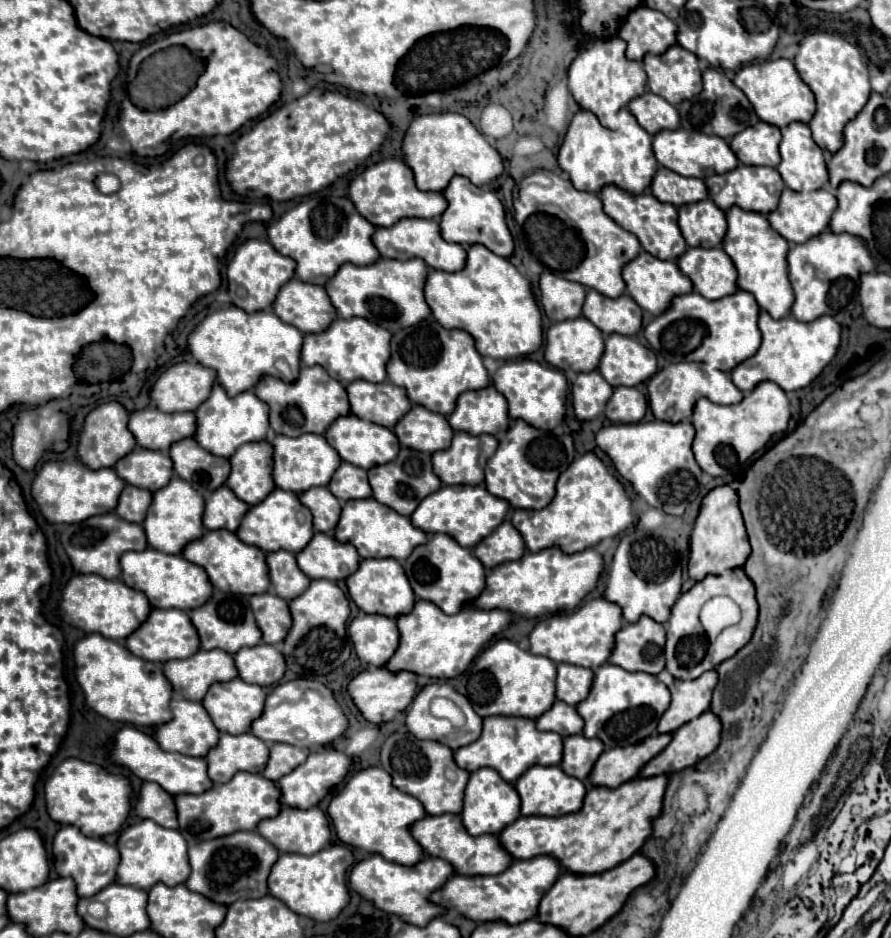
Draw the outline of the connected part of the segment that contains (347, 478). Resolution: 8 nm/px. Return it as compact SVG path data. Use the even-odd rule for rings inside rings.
M341 463L341 467L335 471L335 475L327 487L341 501L361 499L361 497L371 495L367 471L357 465L351 465L351 463Z

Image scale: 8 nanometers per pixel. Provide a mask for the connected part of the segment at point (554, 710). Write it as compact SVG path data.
M555 701L555 705L537 719L537 729L555 731L563 737L579 735L583 731L583 717L577 713L573 705L565 705L563 701Z

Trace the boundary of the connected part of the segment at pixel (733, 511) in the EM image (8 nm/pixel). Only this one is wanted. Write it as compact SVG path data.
M729 485L711 489L701 501L699 515L693 525L691 543L689 543L689 577L701 581L705 575L721 575L729 569L743 567L749 557L749 541L739 511L739 497Z

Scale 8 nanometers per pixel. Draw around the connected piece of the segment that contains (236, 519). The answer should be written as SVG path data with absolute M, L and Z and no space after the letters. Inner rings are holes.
M223 485L207 497L203 525L207 529L237 531L241 517L247 513L247 509L249 509L249 505L245 501L237 499L235 493Z

